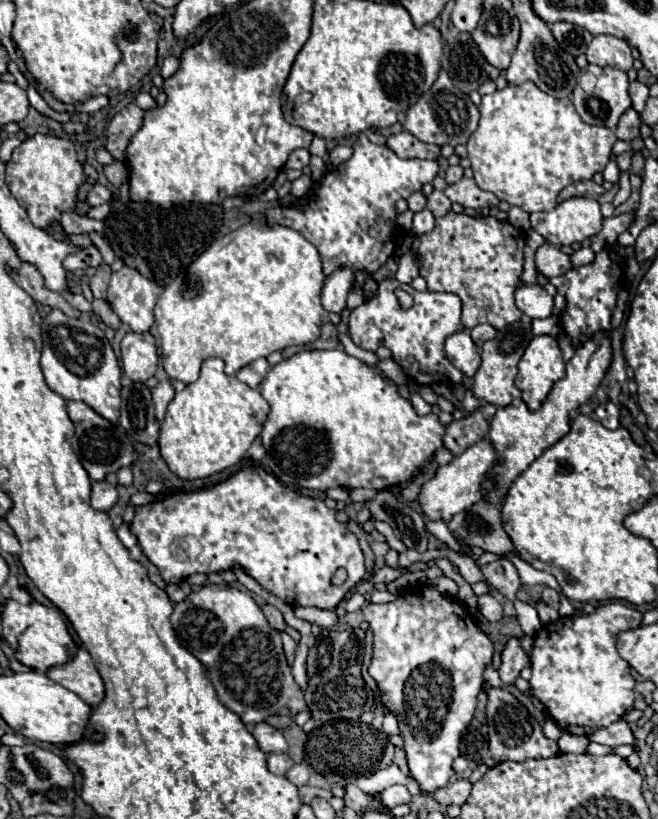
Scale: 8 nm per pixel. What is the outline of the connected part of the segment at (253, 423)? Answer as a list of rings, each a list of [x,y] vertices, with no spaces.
[[[207,358],[201,366],[201,376],[175,394],[161,424],[161,456],[171,472],[183,480],[207,478],[237,464],[265,424],[267,400],[259,390],[249,388],[235,376],[227,376],[223,366],[221,358]]]

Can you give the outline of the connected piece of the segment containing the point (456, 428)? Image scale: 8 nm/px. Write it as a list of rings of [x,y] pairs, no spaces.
[[[485,404],[483,408],[473,412],[467,420],[451,422],[443,438],[445,448],[449,448],[453,454],[461,454],[471,444],[477,444],[487,436],[493,416],[495,416],[495,406]]]

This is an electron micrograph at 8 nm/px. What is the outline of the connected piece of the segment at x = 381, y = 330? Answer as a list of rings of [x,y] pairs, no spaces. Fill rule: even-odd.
[[[395,278],[381,280],[377,286],[377,292],[361,306],[353,308],[349,316],[349,336],[351,340],[365,350],[377,350],[379,346],[385,346],[391,350],[393,360],[403,368],[403,372],[419,382],[419,384],[431,384],[431,382],[447,382],[447,384],[461,384],[463,374],[447,360],[443,342],[449,334],[463,332],[461,324],[461,300],[455,294],[447,292],[417,292],[411,288],[411,284],[401,284]],[[397,288],[407,290],[415,304],[409,310],[403,310],[399,306],[397,296],[393,294]]]

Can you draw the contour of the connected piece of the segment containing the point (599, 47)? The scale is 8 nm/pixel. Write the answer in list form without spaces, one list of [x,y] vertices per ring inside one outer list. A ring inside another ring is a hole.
[[[595,36],[585,54],[589,64],[615,66],[623,72],[629,72],[633,68],[633,56],[629,44],[615,36]]]

